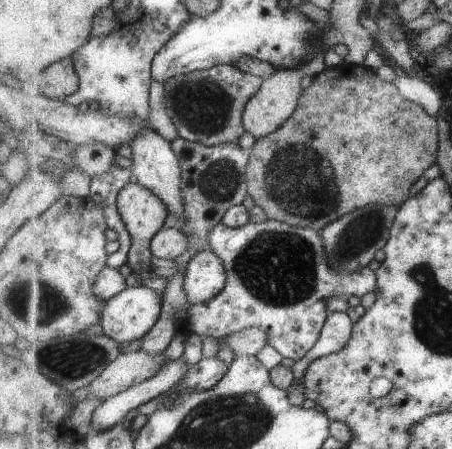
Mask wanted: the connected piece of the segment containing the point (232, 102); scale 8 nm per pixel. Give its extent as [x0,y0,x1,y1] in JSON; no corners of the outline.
[165,64,265,146]

